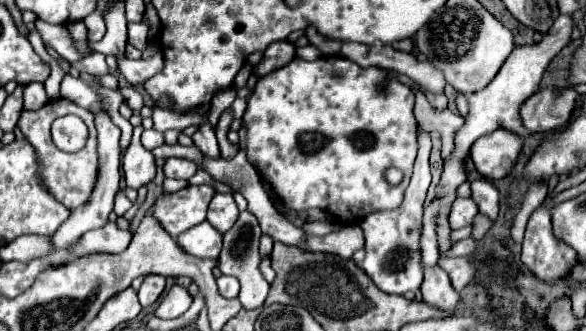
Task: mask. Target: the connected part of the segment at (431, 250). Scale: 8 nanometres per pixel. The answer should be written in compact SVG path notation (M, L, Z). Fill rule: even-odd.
M432 203L430 207L426 207L424 211L424 229L422 229L422 257L424 257L424 265L434 267L440 259L438 253L438 245L436 245L436 231L434 231L434 217L436 217L438 207Z

